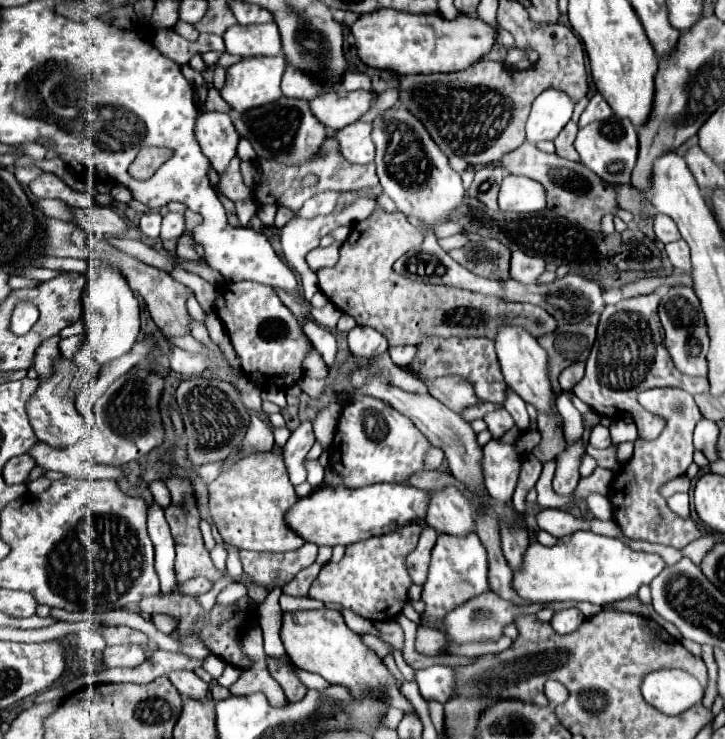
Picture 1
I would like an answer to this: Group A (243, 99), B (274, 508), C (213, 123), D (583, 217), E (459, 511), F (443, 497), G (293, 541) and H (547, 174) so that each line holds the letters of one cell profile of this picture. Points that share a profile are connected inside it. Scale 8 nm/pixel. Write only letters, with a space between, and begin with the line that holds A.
A
B G
C
D H
E F

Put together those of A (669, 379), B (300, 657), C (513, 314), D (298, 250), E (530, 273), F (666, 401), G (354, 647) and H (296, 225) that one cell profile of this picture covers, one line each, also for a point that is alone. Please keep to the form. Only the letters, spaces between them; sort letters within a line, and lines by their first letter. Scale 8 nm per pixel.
A
B G
C
D H
E
F

